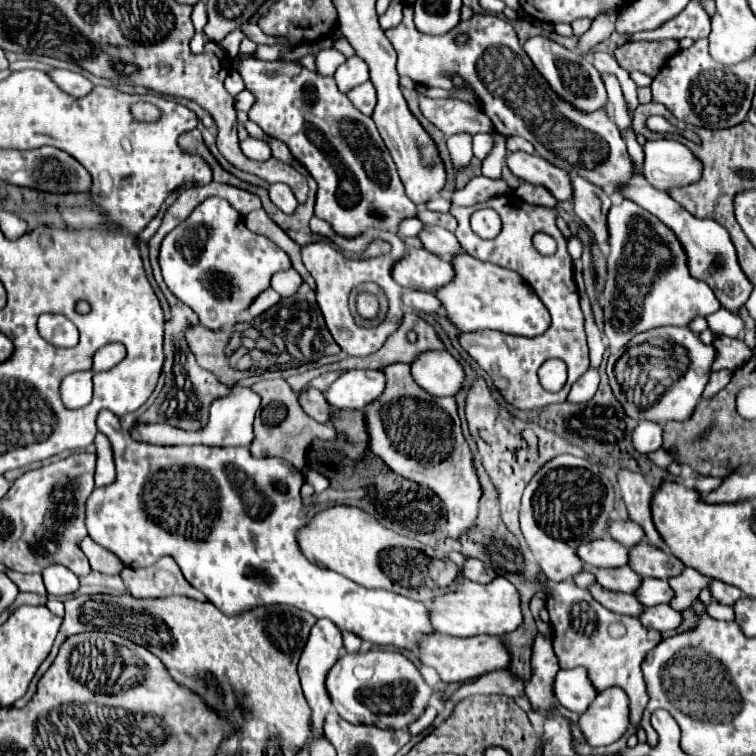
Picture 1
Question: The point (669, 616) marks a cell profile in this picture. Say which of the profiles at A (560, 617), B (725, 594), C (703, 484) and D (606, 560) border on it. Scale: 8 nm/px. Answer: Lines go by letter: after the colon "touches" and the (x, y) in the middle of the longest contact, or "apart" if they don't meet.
A: touches (647, 627)
B: apart
C: apart
D: apart

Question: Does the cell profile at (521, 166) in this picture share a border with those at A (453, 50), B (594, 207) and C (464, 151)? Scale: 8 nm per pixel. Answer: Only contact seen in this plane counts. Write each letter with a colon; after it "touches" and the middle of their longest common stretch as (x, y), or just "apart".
A: touches (552, 163)
B: touches (572, 187)
C: apart

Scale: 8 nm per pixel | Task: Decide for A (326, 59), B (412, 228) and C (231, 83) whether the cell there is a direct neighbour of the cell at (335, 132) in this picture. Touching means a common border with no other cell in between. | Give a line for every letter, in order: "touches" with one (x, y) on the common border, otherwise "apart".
A: touches (322, 75)
B: touches (400, 222)
C: touches (240, 77)

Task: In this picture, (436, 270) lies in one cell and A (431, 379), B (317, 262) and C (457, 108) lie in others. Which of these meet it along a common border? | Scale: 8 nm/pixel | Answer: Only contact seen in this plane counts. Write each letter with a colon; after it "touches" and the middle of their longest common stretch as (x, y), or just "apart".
A: apart
B: touches (392, 269)
C: apart

